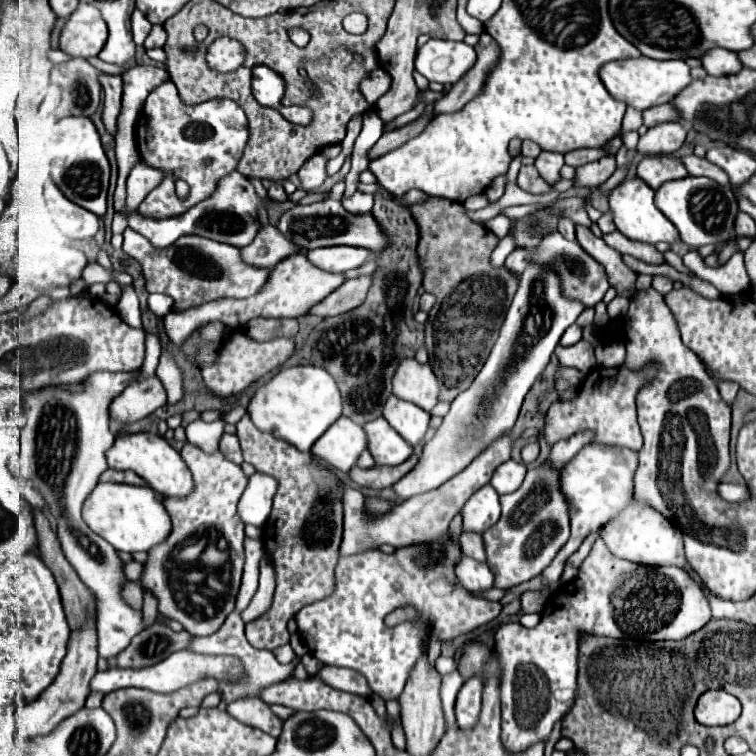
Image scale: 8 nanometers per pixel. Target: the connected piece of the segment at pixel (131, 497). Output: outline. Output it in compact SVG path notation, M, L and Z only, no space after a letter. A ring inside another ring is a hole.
M98 484L94 492L88 496L82 508L84 522L100 534L106 542L110 542L116 550L122 552L142 552L162 544L170 530L170 516L162 504L162 498L148 486L130 486L130 484Z

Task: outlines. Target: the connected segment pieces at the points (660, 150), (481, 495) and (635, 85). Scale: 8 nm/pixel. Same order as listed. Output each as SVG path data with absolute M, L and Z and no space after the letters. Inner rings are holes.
M664 122L648 129L640 136L637 150L648 156L672 154L686 140L686 128L680 122Z
M490 484L476 490L474 496L464 504L462 518L464 518L464 526L462 526L464 532L484 534L500 518L498 492Z
M646 56L614 60L610 64L604 64L600 70L600 78L602 78L606 90L614 98L618 98L638 110L646 110L650 106L660 106L660 104L672 102L674 96L678 96L680 90L684 90L692 82L690 66L684 60L650 60Z

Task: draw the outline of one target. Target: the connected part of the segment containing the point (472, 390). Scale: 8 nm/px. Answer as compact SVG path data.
M534 260L526 266L520 276L518 292L514 294L500 328L500 336L480 374L466 392L454 398L450 412L444 416L436 436L426 442L414 470L392 486L398 500L408 500L414 494L436 490L464 470L492 440L512 430L524 396L530 392L534 382L540 380L554 348L560 342L560 336L576 322L584 308L586 306L582 306L582 302L562 294L562 284L554 270L534 264Z

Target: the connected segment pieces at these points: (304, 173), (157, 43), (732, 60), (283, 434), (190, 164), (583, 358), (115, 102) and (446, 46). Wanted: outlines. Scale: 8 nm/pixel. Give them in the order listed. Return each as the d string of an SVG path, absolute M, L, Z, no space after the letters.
M318 152L312 158L308 158L308 162L304 162L304 166L298 170L300 184L302 184L302 188L306 192L316 190L316 188L320 188L324 184L324 180L328 178L326 164L328 164L328 160Z
M156 24L156 26L152 26L152 34L146 38L144 48L162 48L164 42L166 42L166 30L164 30L164 26Z
M714 48L708 54L704 54L702 66L710 76L728 76L728 74L738 74L738 70L742 70L738 54L722 48Z
M294 366L282 368L268 384L256 390L250 400L248 414L252 422L276 438L282 438L302 452L308 452L312 444L342 416L342 398L336 380L318 366Z
M166 80L156 86L146 98L142 114L136 122L138 152L146 164L174 172L178 178L188 182L190 192L184 200L178 198L174 190L174 178L166 178L166 182L158 184L142 200L138 210L150 218L168 218L186 212L204 198L210 198L218 186L218 180L236 170L238 158L242 158L242 150L246 148L248 134L246 114L234 100L218 98L186 106L178 98L174 82Z
M580 340L578 344L574 346L558 346L556 348L556 356L560 362L564 362L566 366L570 368L576 368L580 370L582 374L588 374L594 366L596 366L596 358L594 358L594 348L586 342L586 340Z
M100 72L100 84L104 90L104 114L102 120L110 134L116 132L116 116L120 112L122 98L122 78L120 74L104 74Z
M428 40L416 54L416 70L432 82L454 84L476 62L476 52L466 42Z

